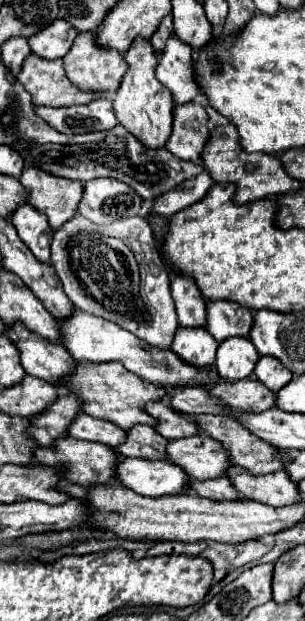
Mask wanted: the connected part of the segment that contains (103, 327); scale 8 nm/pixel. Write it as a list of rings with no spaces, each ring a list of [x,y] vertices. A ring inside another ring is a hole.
[[[73,308],[73,312],[59,322],[61,332],[61,344],[63,348],[77,360],[77,362],[121,362],[129,372],[141,376],[143,380],[149,380],[157,386],[165,388],[177,388],[177,386],[191,386],[191,384],[207,384],[213,386],[215,382],[209,378],[211,368],[195,368],[179,360],[179,356],[173,350],[161,350],[147,346],[143,340],[137,340],[131,332],[125,328],[113,324],[111,320],[105,320],[101,316],[93,316],[89,312],[81,312]]]

